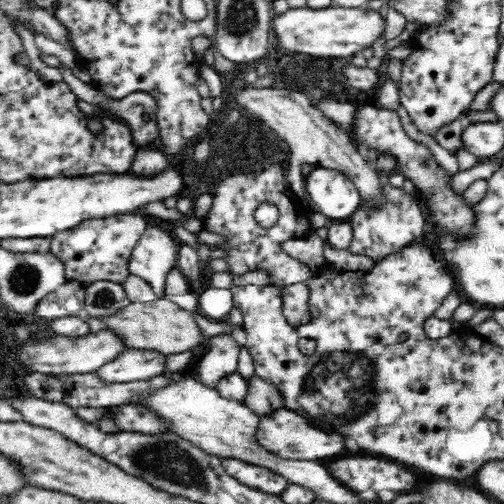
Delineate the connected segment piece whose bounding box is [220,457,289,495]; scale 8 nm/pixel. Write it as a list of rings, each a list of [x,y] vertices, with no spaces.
[[[220,457],[220,461],[228,475],[260,492],[279,495],[289,485],[286,478],[270,469],[235,458]]]

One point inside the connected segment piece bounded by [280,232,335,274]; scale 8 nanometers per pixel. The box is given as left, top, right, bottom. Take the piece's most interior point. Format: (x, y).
(307, 250)

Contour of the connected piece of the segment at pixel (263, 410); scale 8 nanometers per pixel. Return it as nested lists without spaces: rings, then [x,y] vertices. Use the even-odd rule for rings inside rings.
[[[258,376],[249,378],[249,387],[245,395],[245,405],[260,417],[285,408],[284,397],[277,386]]]

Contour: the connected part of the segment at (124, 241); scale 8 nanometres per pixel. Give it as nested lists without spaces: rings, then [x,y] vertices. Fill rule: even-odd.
[[[144,212],[116,214],[108,218],[90,218],[70,230],[50,237],[50,252],[64,265],[64,277],[86,286],[97,280],[110,280],[123,284],[129,271],[130,257],[144,230],[148,227]]]

